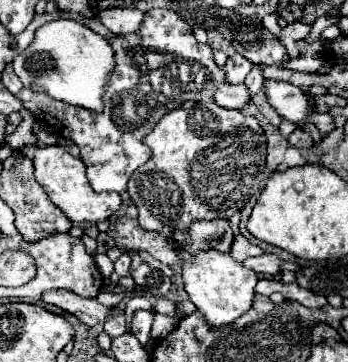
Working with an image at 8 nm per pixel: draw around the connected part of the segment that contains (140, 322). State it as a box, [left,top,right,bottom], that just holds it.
[131,311,153,345]

